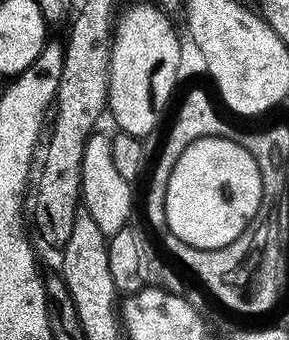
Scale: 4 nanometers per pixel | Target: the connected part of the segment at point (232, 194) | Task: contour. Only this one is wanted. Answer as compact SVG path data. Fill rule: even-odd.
M203 139L182 153L182 161L178 161L163 194L166 197L167 230L193 249L220 251L238 241L238 237L256 223L256 215L263 203L262 173L256 158L242 149L242 145L231 139Z

